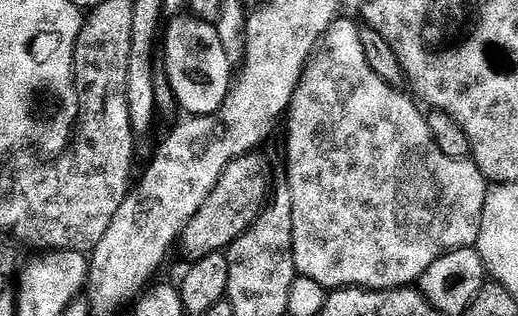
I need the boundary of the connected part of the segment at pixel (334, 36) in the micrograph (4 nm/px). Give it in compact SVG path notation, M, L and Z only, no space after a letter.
M338 18L333 21L323 37L323 43L316 49L315 55L305 66L299 86L295 90L293 100L289 104L289 141L285 144L284 171L291 186L291 206L293 207L293 263L300 275L311 278L326 290L339 288L364 288L366 290L392 290L413 286L421 279L421 275L436 262L439 257L457 248L472 248L481 233L481 219L485 205L487 181L483 173L477 169L472 159L456 160L447 158L439 146L435 146L435 138L431 138L431 130L426 113L419 107L412 95L404 96L401 88L392 88L371 66L367 66L367 57L363 55L363 42L358 25Z

